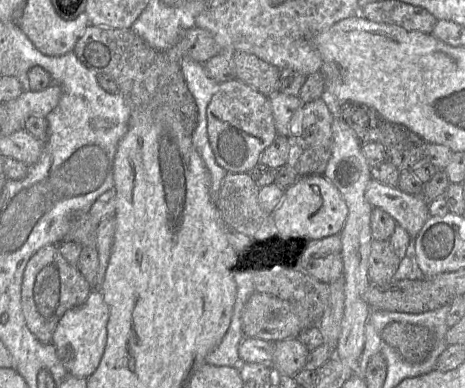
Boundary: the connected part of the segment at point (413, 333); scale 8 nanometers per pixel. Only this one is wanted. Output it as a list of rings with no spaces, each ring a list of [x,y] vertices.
[[[444,316],[440,334],[436,334],[436,328],[426,324],[391,322],[381,332],[382,343],[394,349],[409,364],[423,363],[427,368],[434,368],[439,356],[448,347],[446,318]]]

